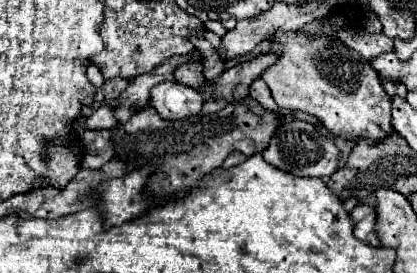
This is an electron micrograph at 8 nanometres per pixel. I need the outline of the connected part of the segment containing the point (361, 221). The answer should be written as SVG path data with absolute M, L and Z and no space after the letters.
M357 205L357 207L349 213L349 217L351 217L353 225L355 225L353 235L355 235L357 239L361 239L363 243L377 247L379 241L377 241L377 237L375 237L375 217L377 217L377 215L375 215L375 209L369 207L369 205Z

